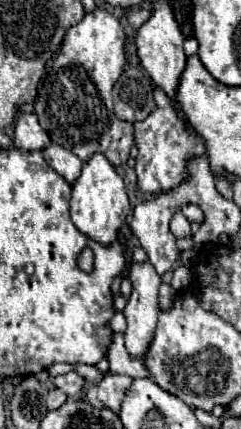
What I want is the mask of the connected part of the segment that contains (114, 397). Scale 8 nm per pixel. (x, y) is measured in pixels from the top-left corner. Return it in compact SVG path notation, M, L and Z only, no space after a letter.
M108 373L108 375L104 375L104 379L98 385L92 385L86 391L86 401L94 407L108 407L108 409L114 409L118 413L122 399L124 399L126 391L130 389L132 381L134 379L128 375Z

